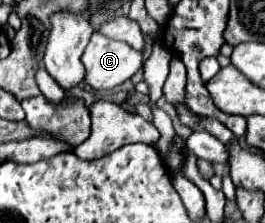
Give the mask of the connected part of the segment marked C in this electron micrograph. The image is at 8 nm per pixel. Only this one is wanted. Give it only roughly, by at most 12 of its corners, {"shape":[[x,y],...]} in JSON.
{"shape":[[92,33],[86,85],[114,89],[142,67],[142,53]]}

